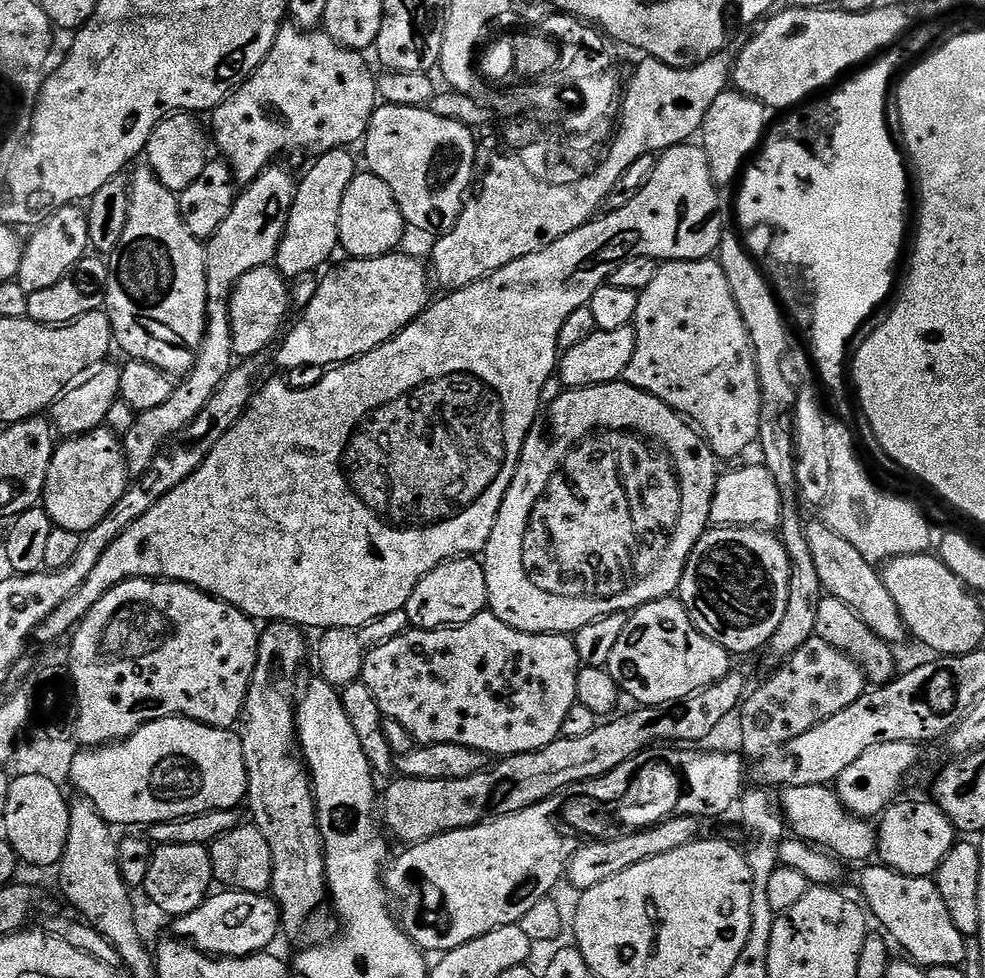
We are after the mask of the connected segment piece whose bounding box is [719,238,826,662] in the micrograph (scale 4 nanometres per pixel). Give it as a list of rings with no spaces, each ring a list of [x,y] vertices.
[[[725,239],[722,244],[722,253],[719,257],[722,270],[726,274],[726,282],[730,282],[730,290],[734,290],[734,302],[738,302],[738,310],[742,310],[742,322],[746,322],[746,330],[750,334],[752,349],[756,355],[756,365],[758,366],[758,382],[760,383],[760,421],[758,422],[758,449],[764,457],[762,463],[766,470],[778,482],[780,491],[780,501],[782,502],[782,514],[780,515],[780,527],[778,535],[784,548],[788,551],[788,560],[792,564],[790,570],[790,590],[788,591],[788,601],[786,602],[786,614],[782,614],[782,622],[778,622],[778,630],[774,630],[771,640],[766,645],[766,652],[776,659],[776,662],[783,662],[792,656],[798,646],[802,646],[816,635],[814,621],[818,615],[818,602],[824,597],[825,590],[822,582],[818,578],[818,570],[814,567],[814,558],[810,554],[810,542],[806,542],[806,523],[805,517],[800,517],[801,501],[798,499],[796,490],[796,475],[794,466],[796,465],[796,435],[792,429],[792,423],[796,417],[796,394],[797,385],[792,385],[792,380],[788,377],[788,372],[784,369],[784,355],[788,352],[788,328],[784,325],[786,321],[782,305],[761,265],[757,263],[751,252],[748,251],[745,241]]]

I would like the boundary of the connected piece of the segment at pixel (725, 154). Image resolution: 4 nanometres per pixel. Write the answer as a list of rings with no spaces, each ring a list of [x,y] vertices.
[[[725,90],[722,94],[718,94],[718,98],[714,98],[710,110],[706,110],[702,129],[702,137],[704,136],[702,147],[710,162],[713,184],[723,186],[732,179],[735,181],[741,175],[746,161],[759,149],[770,127],[768,116],[769,109],[765,108],[762,102],[743,96],[738,91]]]

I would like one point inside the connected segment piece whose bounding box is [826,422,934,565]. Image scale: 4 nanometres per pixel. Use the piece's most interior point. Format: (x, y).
(880, 526)

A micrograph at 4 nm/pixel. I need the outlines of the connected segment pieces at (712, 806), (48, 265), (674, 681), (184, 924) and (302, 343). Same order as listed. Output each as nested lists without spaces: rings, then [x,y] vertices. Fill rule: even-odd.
[[[672,752],[667,763],[676,768],[681,780],[681,797],[678,798],[678,816],[720,816],[733,811],[734,805],[746,791],[744,784],[745,757],[736,752]]]
[[[60,206],[55,210],[57,212],[32,237],[27,237],[22,266],[18,266],[15,278],[18,286],[22,286],[22,290],[27,292],[46,290],[54,286],[54,282],[62,282],[68,271],[89,255],[92,239],[87,211],[80,206]]]
[[[669,598],[650,602],[629,615],[626,630],[622,630],[622,635],[618,637],[606,667],[625,697],[633,696],[637,705],[651,706],[686,698],[706,686],[716,684],[727,672],[733,671],[732,660],[730,653],[718,646],[718,642],[706,638],[706,634],[697,630],[679,599]]]
[[[235,890],[218,892],[209,895],[208,899],[202,902],[202,906],[198,906],[198,910],[190,910],[185,916],[175,917],[175,935],[179,939],[200,952],[208,953],[209,956],[254,956],[265,951],[269,947],[267,944],[276,935],[281,935],[280,907],[271,895]]]
[[[397,250],[369,260],[348,258],[333,272],[325,271],[320,276],[318,294],[299,313],[300,321],[293,328],[291,325],[279,341],[274,364],[280,368],[327,370],[347,360],[357,360],[417,320],[430,303],[430,272],[425,261],[423,264],[402,253]]]

